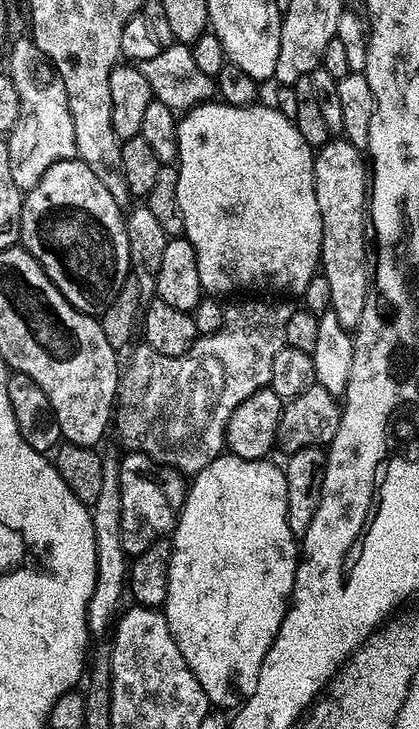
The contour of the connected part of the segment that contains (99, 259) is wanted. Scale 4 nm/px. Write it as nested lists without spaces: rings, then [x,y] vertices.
[[[79,158],[59,160],[24,196],[19,243],[38,261],[70,306],[99,317],[130,275],[125,219],[121,204],[114,202],[114,194],[102,186],[86,162]]]

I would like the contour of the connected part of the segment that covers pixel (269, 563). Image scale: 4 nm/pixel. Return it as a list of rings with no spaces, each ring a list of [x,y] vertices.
[[[222,454],[210,466],[191,477],[190,487],[184,497],[184,509],[176,517],[176,530],[171,533],[172,557],[168,567],[168,593],[162,605],[166,622],[170,626],[170,634],[182,650],[182,658],[186,658],[186,666],[198,678],[202,690],[206,694],[209,705],[220,710],[232,710],[243,705],[250,694],[254,694],[254,686],[258,686],[258,674],[262,670],[262,662],[278,634],[278,626],[282,626],[282,618],[286,614],[292,595],[296,566],[298,563],[298,540],[293,536],[290,526],[286,526],[286,478],[283,467],[278,463],[271,464],[271,459],[247,460],[231,454]]]

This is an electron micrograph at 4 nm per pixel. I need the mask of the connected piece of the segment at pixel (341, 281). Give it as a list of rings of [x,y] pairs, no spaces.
[[[332,138],[327,144],[323,144],[315,153],[312,169],[314,170],[314,190],[318,198],[318,210],[322,218],[319,267],[322,269],[326,282],[330,282],[330,302],[332,303],[330,310],[344,328],[355,330],[362,318],[362,310],[368,305],[370,299],[370,260],[368,264],[370,220],[366,215],[366,205],[370,200],[370,172],[366,167],[366,160],[361,149],[355,148],[351,142],[343,138]]]

